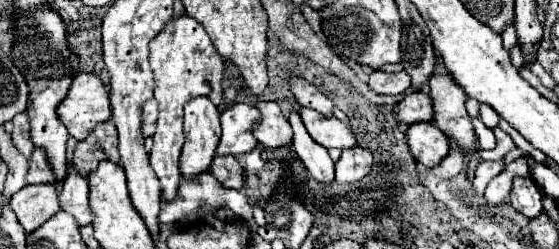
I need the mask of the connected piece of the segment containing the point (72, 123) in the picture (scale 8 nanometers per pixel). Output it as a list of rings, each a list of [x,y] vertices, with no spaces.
[[[95,72],[75,76],[67,98],[57,108],[61,122],[73,138],[85,140],[95,126],[111,120],[111,98],[107,90]]]

